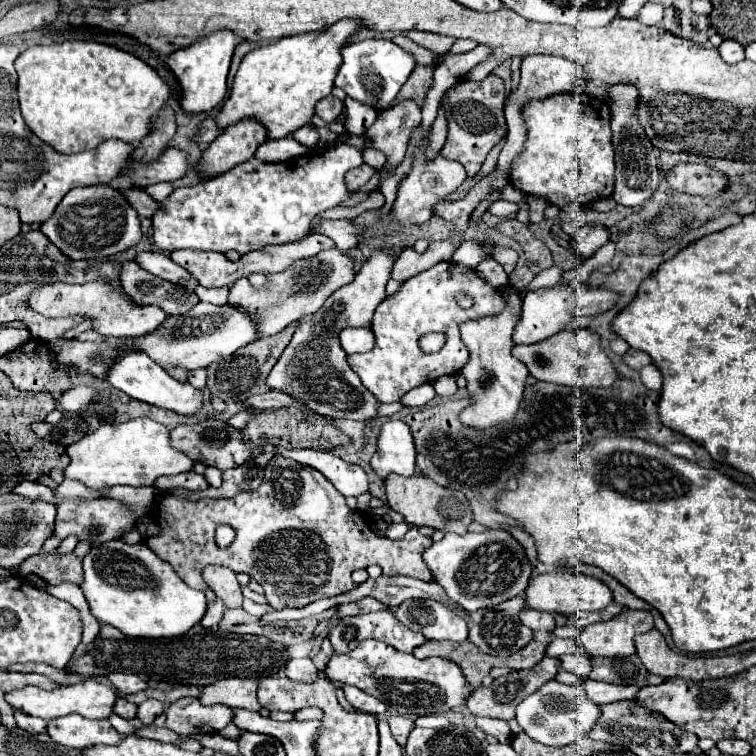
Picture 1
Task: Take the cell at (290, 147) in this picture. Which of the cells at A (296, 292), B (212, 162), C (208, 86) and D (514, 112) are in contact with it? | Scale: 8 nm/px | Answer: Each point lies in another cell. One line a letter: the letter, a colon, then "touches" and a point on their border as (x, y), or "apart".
A: apart
B: touches (259, 146)
C: apart
D: apart

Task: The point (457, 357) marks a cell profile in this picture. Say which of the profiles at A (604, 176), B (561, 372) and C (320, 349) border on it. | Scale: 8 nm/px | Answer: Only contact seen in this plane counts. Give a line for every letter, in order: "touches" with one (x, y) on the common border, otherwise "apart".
A: apart
B: apart
C: touches (361, 380)

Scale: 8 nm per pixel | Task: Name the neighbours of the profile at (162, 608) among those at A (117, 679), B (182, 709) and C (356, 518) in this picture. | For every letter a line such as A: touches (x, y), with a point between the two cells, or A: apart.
A: apart
B: apart
C: touches (172, 567)

